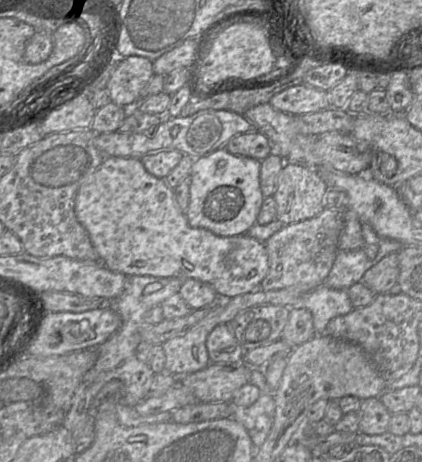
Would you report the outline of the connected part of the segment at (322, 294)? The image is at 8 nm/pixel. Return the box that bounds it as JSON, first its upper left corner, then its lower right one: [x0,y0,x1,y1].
[301,285,354,335]

